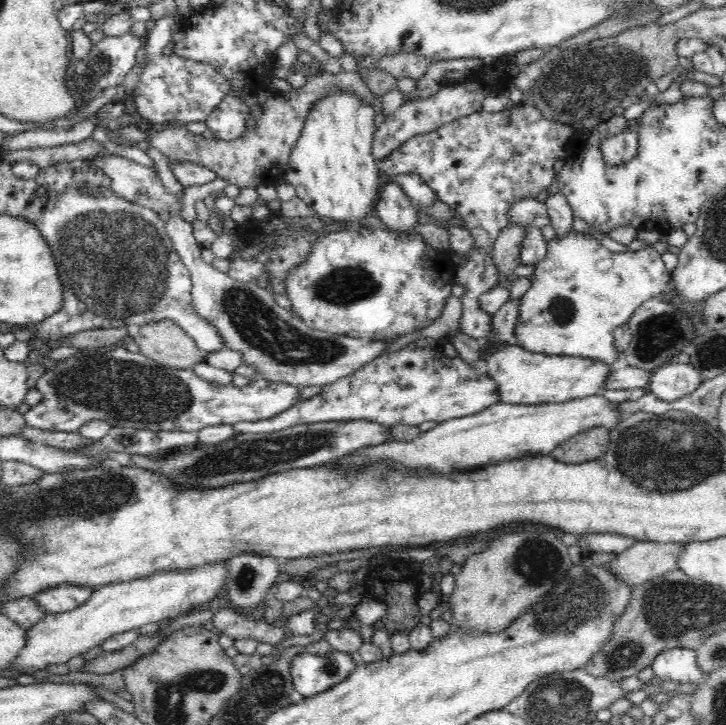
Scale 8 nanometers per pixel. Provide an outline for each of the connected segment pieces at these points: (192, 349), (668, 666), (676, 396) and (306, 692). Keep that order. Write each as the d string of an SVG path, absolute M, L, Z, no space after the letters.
M168 319L134 329L131 338L138 345L140 353L158 364L164 365L164 367L188 370L193 369L196 364L205 360L205 355L198 348L195 340L190 338L186 331L183 331L174 321Z
M669 649L655 658L652 668L661 680L692 682L697 688L701 686L708 674L702 672L702 669L696 665L696 656L694 649Z
M672 361L652 371L647 390L659 400L673 402L692 394L702 382L700 373L690 363Z
M335 649L326 656L302 652L290 665L293 690L305 697L320 694L346 680L355 668L350 654Z

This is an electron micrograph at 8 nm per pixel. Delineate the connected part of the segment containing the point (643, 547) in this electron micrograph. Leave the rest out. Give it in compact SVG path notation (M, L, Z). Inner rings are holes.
M635 541L628 550L608 563L608 569L617 576L616 579L626 581L634 588L678 569L678 556L684 546L684 543Z

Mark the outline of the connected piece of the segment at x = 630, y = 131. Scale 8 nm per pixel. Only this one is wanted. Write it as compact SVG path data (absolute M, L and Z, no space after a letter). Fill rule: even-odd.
M638 119L629 120L629 125L621 133L604 138L597 153L605 167L630 162L638 154Z

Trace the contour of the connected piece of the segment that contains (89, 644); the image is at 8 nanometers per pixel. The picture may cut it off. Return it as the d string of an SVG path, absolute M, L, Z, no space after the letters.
M218 561L186 571L156 571L144 578L96 587L82 606L56 615L47 613L38 624L29 628L26 632L26 647L8 668L31 675L46 669L49 664L64 664L69 658L100 646L114 634L137 629L150 622L174 619L198 604L223 596L221 591L225 589L226 578L228 562Z

